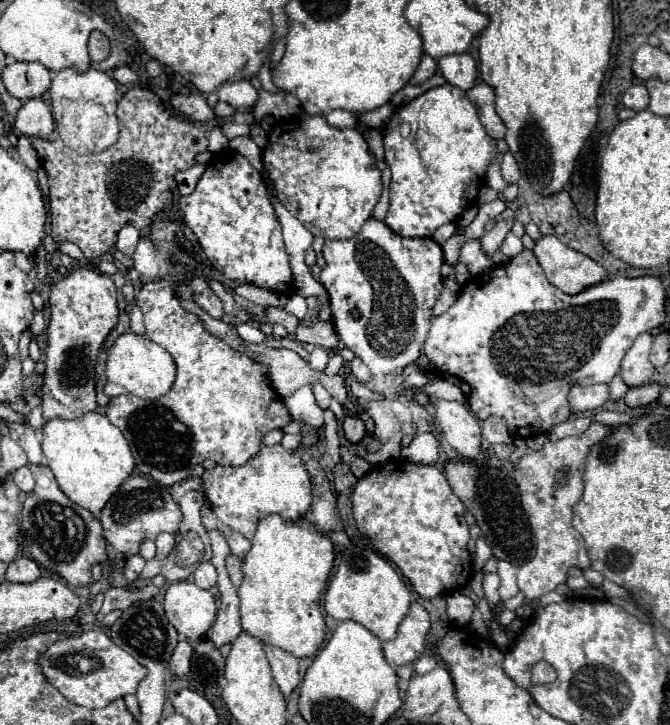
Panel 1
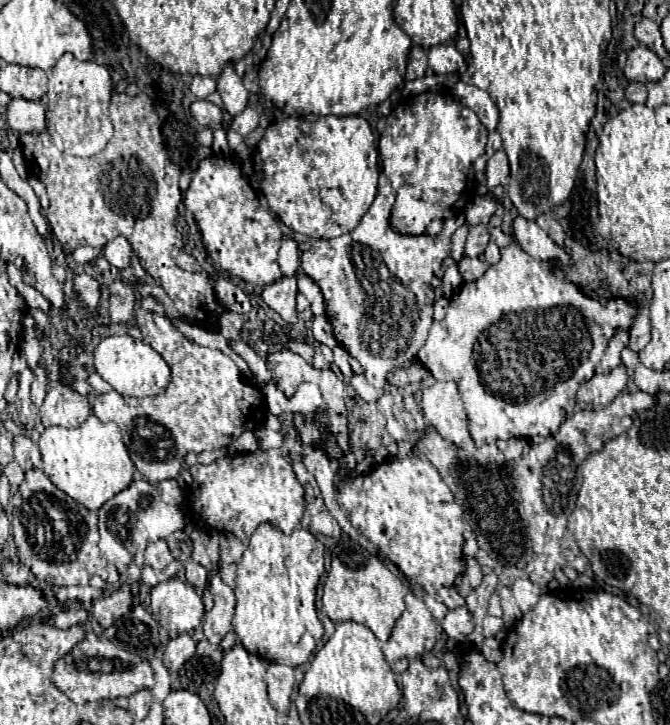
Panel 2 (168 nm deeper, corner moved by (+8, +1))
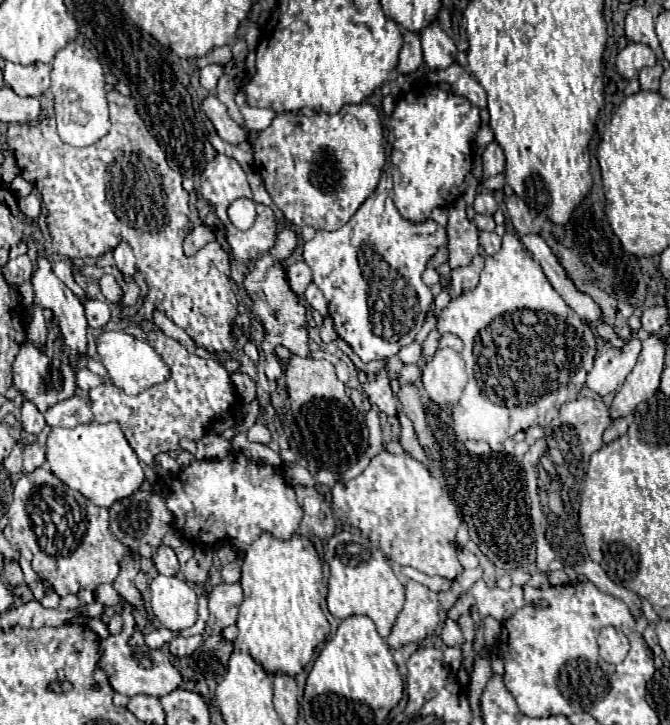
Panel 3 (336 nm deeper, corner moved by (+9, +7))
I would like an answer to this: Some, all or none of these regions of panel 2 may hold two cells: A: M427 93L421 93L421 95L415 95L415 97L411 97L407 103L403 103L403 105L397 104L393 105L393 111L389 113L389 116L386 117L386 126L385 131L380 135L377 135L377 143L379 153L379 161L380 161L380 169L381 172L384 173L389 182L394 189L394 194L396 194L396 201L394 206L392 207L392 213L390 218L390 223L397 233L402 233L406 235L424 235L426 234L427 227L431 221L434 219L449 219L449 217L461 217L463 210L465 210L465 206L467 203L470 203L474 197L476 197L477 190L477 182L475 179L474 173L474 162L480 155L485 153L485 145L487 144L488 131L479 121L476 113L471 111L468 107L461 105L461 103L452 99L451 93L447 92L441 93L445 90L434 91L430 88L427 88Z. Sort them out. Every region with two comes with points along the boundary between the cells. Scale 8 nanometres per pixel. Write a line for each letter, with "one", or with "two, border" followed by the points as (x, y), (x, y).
A: one

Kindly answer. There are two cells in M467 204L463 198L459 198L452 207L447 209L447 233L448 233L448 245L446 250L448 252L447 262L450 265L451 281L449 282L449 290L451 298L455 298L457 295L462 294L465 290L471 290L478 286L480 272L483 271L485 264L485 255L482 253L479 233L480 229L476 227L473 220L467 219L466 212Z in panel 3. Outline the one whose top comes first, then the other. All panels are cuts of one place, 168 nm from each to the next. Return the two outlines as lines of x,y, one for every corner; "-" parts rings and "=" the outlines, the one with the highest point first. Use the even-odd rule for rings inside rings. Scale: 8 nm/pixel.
461,197
447,209
448,245
446,250
447,262
452,270
468,265
473,257
482,253
479,242
480,229
476,227
473,220
467,219
466,208
467,204
=
477,254
468,265
457,267
451,272
449,290
451,298
462,294
465,290
471,290
478,286
480,272
483,271
485,255

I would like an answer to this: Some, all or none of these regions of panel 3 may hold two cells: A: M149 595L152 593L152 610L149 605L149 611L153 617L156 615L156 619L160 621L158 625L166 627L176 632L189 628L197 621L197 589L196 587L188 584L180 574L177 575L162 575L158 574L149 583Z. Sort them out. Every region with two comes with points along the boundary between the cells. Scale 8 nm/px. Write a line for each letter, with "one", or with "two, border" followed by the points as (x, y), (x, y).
A: one

